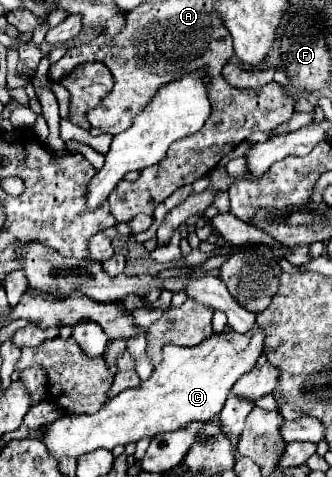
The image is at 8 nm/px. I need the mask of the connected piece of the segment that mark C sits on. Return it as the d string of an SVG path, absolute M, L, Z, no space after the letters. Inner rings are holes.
M254 325L254 329L246 335L232 331L230 341L224 339L224 335L212 335L194 347L166 345L162 349L162 363L152 371L144 385L108 399L96 413L82 417L64 415L54 423L44 425L38 439L46 445L48 455L54 461L60 461L62 457L78 459L96 449L112 451L118 445L128 445L144 437L156 437L158 433L182 429L182 425L196 419L208 421L222 411L234 381L254 369L256 359L262 355L262 347L264 333L258 329L258 325Z

